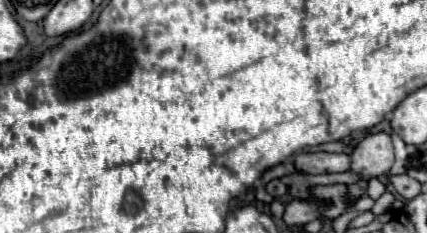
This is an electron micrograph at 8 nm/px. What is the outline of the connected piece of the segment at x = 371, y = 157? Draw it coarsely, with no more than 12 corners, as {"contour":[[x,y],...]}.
{"contour":[[387,132],[357,142],[351,172],[383,176],[395,160]]}

